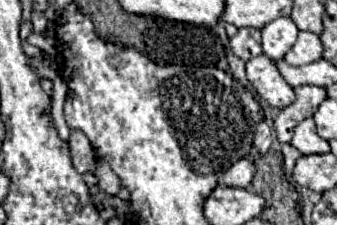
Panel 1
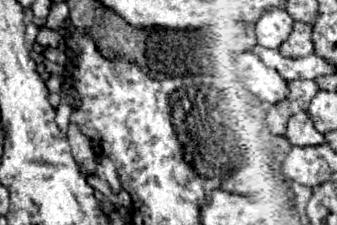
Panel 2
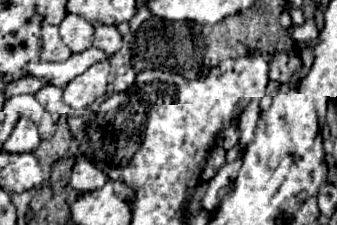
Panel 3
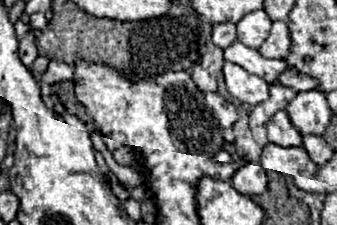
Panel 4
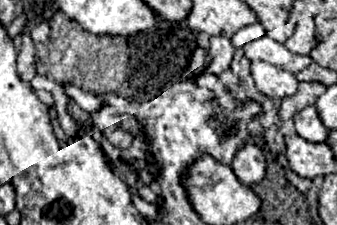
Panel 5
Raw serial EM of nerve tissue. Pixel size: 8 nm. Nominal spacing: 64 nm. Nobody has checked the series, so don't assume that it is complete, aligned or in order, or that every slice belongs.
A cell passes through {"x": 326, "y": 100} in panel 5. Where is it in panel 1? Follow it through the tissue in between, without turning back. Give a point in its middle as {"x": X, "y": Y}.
{"x": 335, "y": 120}

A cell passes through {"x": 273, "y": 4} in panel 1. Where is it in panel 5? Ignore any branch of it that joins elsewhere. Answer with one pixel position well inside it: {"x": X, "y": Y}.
{"x": 215, "y": 11}

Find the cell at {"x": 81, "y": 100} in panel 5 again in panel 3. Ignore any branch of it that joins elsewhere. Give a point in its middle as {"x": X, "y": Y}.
{"x": 278, "y": 74}

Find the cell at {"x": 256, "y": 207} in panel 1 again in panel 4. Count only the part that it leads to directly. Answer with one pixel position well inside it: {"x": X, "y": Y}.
{"x": 223, "y": 213}

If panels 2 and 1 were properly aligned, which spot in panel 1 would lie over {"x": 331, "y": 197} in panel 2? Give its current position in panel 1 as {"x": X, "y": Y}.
{"x": 333, "y": 204}

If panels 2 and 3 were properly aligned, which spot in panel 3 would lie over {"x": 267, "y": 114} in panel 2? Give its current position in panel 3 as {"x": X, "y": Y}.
{"x": 52, "y": 121}

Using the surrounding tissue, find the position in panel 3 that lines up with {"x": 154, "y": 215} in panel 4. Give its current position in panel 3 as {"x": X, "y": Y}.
{"x": 184, "y": 212}

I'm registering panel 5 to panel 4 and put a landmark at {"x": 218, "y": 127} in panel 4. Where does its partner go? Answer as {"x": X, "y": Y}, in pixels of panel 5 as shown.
{"x": 249, "y": 122}

